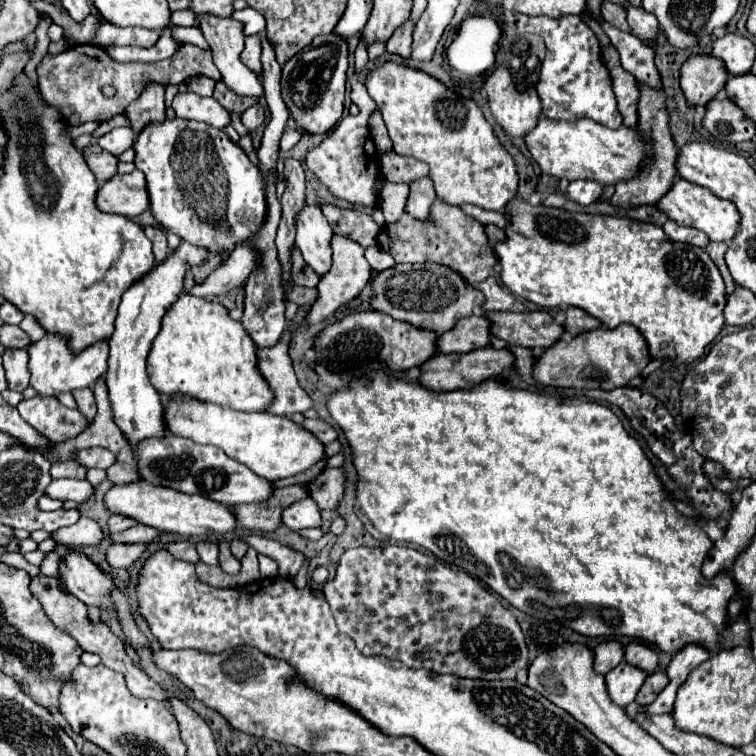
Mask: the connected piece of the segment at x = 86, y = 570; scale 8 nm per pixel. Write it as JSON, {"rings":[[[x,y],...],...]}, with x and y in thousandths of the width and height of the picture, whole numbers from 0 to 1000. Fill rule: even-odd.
{"rings":[[[95,731],[95,734],[85,737],[85,739],[79,739],[79,766],[82,766],[82,771],[90,776],[90,782],[93,782],[98,790],[103,790],[111,800],[116,800],[116,803],[130,803],[130,806],[132,806],[132,821],[140,824],[140,827],[148,832],[148,837],[164,851],[167,864],[169,864],[169,869],[175,872],[177,882],[185,885],[185,869],[183,869],[180,858],[172,853],[169,843],[167,843],[164,835],[161,835],[161,827],[159,827],[159,819],[156,819],[156,806],[153,806],[151,792],[148,792],[148,784],[151,784],[151,779],[153,779],[151,769],[148,769],[146,763],[140,763],[140,761],[138,761],[114,734],[108,734],[108,731]]]}

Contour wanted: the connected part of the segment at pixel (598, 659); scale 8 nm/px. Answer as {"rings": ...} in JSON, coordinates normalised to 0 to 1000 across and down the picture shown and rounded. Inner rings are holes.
{"rings":[[[799,848],[786,858],[786,888],[791,893],[802,893],[810,888],[825,869],[825,858],[817,848]]]}

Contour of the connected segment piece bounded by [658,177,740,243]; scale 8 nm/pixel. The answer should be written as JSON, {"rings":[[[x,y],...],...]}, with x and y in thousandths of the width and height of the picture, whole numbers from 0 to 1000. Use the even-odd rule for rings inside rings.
{"rings":[[[897,234],[894,245],[884,253],[884,258],[878,258],[873,263],[870,276],[876,276],[886,290],[892,290],[899,298],[931,306],[939,319],[958,319],[958,321],[963,321],[979,306],[979,282],[976,282],[971,269],[958,266],[952,261],[944,261],[944,255],[939,255],[937,250],[923,247],[921,242],[913,242],[907,237],[902,237],[902,234]]]}

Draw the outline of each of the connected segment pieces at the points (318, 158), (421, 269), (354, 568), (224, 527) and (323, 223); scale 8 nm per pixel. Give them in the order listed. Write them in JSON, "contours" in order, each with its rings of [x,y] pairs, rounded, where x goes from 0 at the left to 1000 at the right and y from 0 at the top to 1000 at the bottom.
{"contours":[[[[466,104],[466,135],[476,142],[476,149],[471,155],[458,152],[439,176],[434,176],[422,192],[407,197],[407,202],[402,205],[402,216],[407,218],[407,224],[418,231],[418,234],[431,234],[434,231],[434,221],[442,218],[442,261],[444,263],[455,263],[466,271],[481,271],[481,274],[500,274],[503,261],[497,253],[500,245],[500,231],[503,231],[503,208],[497,202],[497,192],[489,181],[489,171],[487,171],[487,149],[492,149],[492,144],[497,144],[497,135],[487,126],[484,115],[479,107]]],[[[558,348],[558,351],[521,351],[516,356],[500,358],[492,364],[492,409],[505,411],[524,425],[537,425],[542,430],[569,435],[577,440],[587,440],[598,435],[598,430],[608,419],[624,417],[640,401],[640,390],[622,380],[611,366],[579,348]]],[[[511,721],[511,724],[492,724],[492,726],[489,724],[460,726],[460,729],[452,731],[452,737],[447,742],[444,763],[429,774],[429,787],[431,787],[431,795],[434,795],[434,800],[439,806],[439,811],[442,811],[447,832],[452,837],[458,837],[460,843],[466,843],[471,856],[474,856],[474,861],[479,866],[484,866],[484,869],[505,866],[505,869],[516,869],[521,874],[529,874],[529,877],[534,877],[537,882],[545,882],[545,885],[556,885],[558,882],[558,885],[566,885],[566,888],[579,890],[579,893],[595,890],[595,893],[603,893],[603,896],[643,898],[643,901],[648,901],[648,898],[680,898],[688,885],[698,882],[698,858],[696,858],[693,837],[690,837],[683,816],[677,813],[677,808],[664,800],[664,792],[656,790],[643,776],[638,776],[619,758],[598,753],[598,750],[582,745],[571,731],[563,731],[563,729],[556,729],[556,726],[545,726],[545,724],[532,724],[532,721]]],[[[180,636],[169,642],[151,642],[140,652],[140,671],[148,679],[177,684],[183,692],[206,697],[209,702],[235,705],[241,710],[294,710],[312,700],[312,681],[304,671],[296,671],[280,660],[265,655],[246,655],[217,642],[201,642],[196,636]]],[[[405,271],[392,287],[392,327],[402,345],[426,366],[439,353],[439,300],[421,274]]]]}

